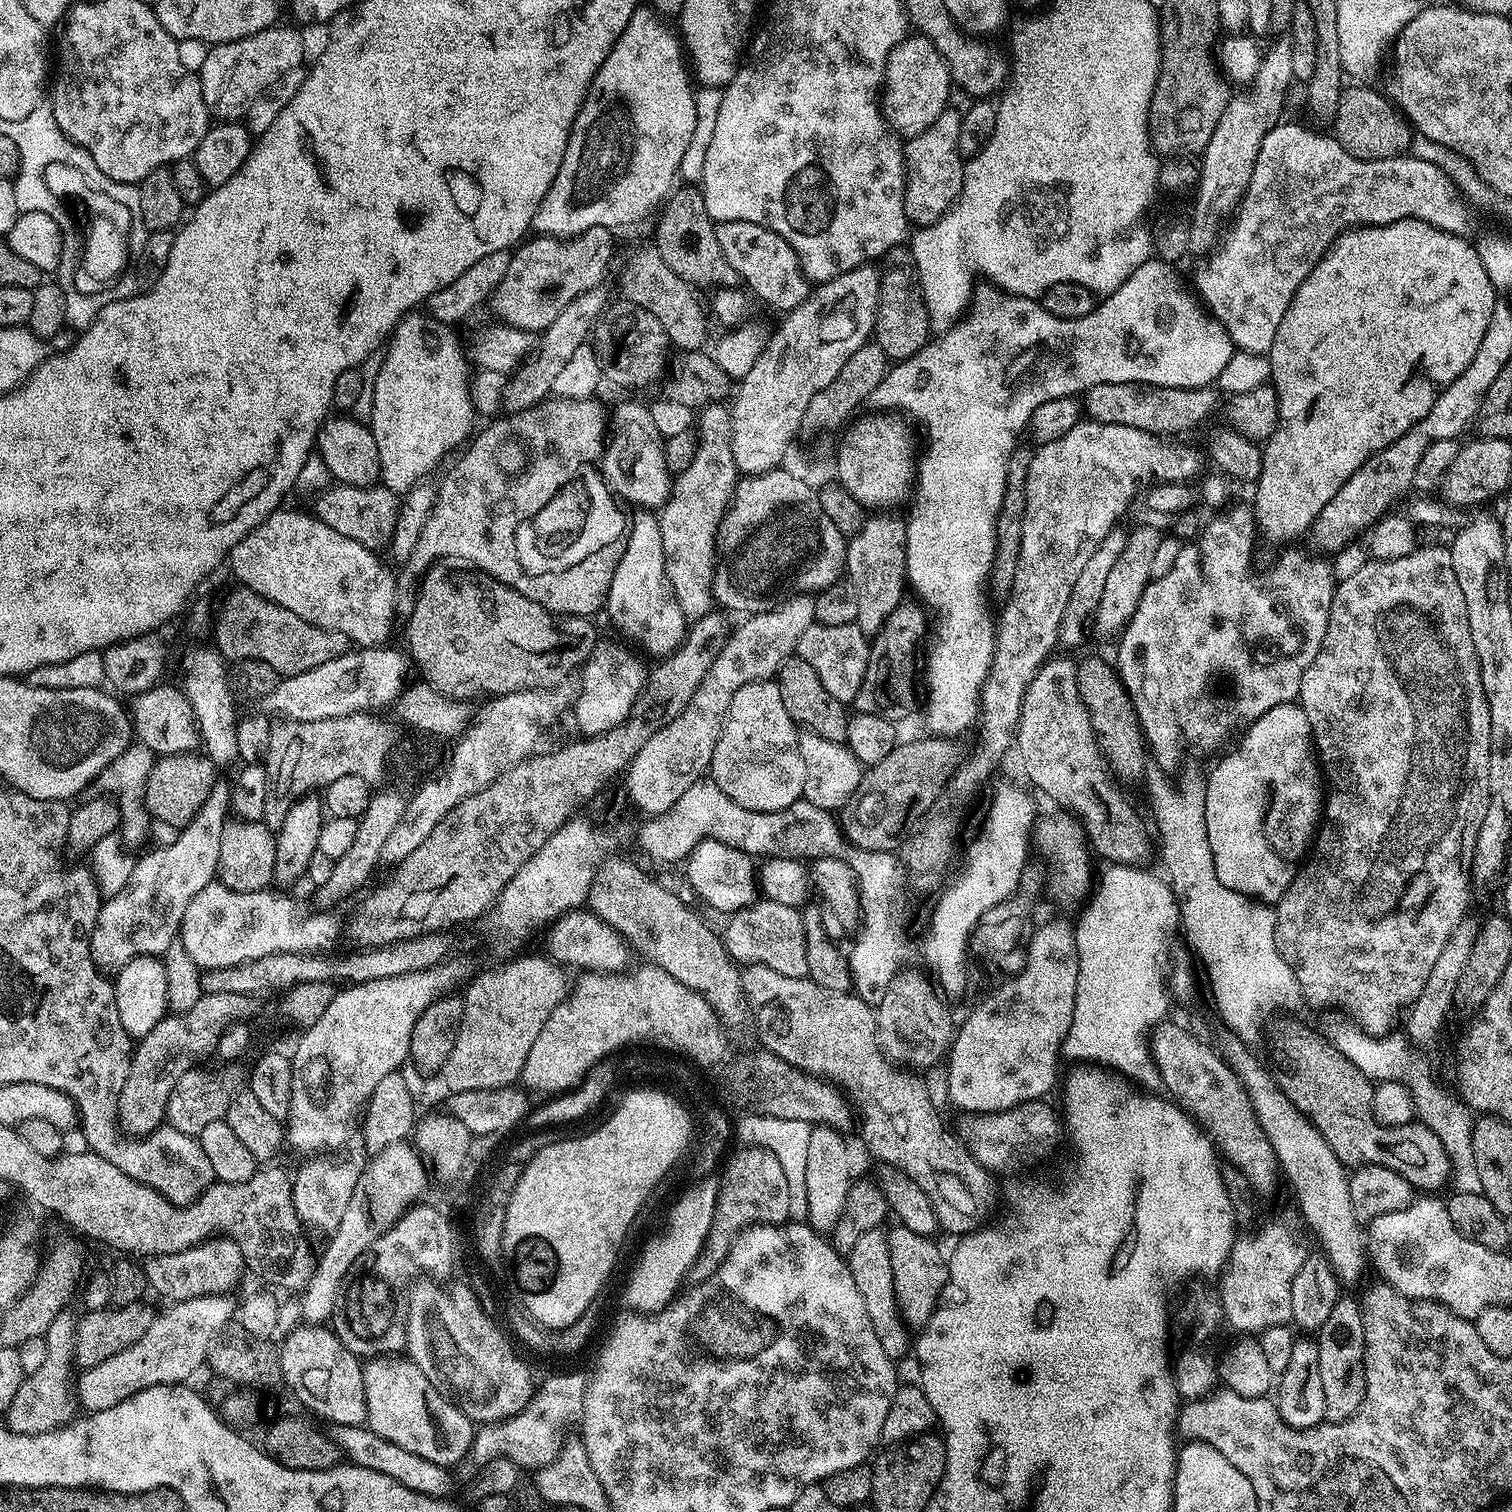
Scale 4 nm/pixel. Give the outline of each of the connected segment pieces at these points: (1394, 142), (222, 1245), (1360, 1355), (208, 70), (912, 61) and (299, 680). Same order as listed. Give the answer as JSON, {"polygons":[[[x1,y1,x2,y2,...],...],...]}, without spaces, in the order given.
{"polygons":[[[1345,87,1338,102,1338,114,1334,121,1334,135,1338,143,1354,158,1381,160,1407,153,1414,138,1413,131,1397,105,1392,104,1380,92,1372,88]],[[213,1238,173,1256,157,1256,149,1259,146,1271,149,1281,154,1282,154,1288,160,1292,172,1292,171,1299,177,1301,228,1294,239,1282,240,1275,245,1275,246,1269,242,1250,234,1241,227,1238]],[[1347,1298,1337,1300,1330,1318,1318,1330,1318,1367,1322,1373,1322,1391,1326,1397,1324,1420,1337,1424,1348,1420,1362,1406,1366,1394,1364,1373,1364,1313,1361,1305]],[[273,26,241,40,209,47,206,63,198,75,208,111,217,121,239,121,255,96,261,96,278,78,305,63,303,38,292,28,280,27]],[[905,35,903,42,890,50,882,85,882,111,885,122,897,136,907,138,922,134,922,130,949,107,951,92,954,85,948,64,925,36]],[[357,647,352,650,356,652,344,650,332,656,330,662,314,666,314,670,283,677,277,688,262,701,263,707,269,713,280,712,276,714,288,720,314,722,395,705,406,687,404,679,408,676,408,668,410,672,410,660,401,649,400,653,392,647]]]}

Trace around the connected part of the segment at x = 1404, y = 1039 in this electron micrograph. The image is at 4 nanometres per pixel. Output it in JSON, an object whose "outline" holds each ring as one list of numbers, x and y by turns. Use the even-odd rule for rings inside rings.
{"outline":[[1356,1034,1352,1044,1339,1041,1342,1054,1346,1054,1366,1074,1369,1080,1396,1080,1406,1088,1412,1099,1412,1107,1419,1123,1425,1124,1442,1142,1451,1161,1450,1184,1457,1192,1482,1192,1482,1178,1478,1178,1478,1166,1474,1166,1474,1142,1472,1141,1473,1113,1467,1104,1452,1096,1432,1077,1432,1068,1419,1056,1407,1035,1389,1035,1387,1038,1373,1038],[1416,1051,1416,1052,1415,1052]]}

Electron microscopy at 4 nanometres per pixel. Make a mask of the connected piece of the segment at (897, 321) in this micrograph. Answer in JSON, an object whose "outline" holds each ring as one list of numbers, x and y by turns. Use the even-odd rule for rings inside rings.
{"outline":[[899,246,888,251,884,270,879,273,880,289,876,298,874,342,888,355,889,361,909,360,930,339,926,302,916,279,916,263,912,249]]}

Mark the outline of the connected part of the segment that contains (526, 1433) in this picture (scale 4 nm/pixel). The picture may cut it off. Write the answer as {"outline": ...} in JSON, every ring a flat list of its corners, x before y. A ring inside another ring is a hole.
{"outline":[[556,1374,546,1379,535,1389,532,1400,515,1416,494,1424,481,1425,474,1433,470,1450,451,1469,452,1483,464,1488,471,1484,482,1468,487,1468,496,1460,503,1459,524,1469,539,1470,552,1464,554,1458,565,1447,564,1432,568,1424,579,1423,584,1414,587,1375]]}

